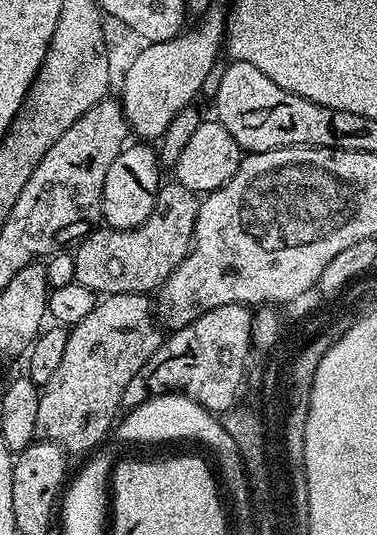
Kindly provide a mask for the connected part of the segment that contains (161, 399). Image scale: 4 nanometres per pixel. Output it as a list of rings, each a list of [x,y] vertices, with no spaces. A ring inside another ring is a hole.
[[[170,392],[151,396],[140,405],[131,408],[126,414],[128,415],[126,417],[124,415],[116,425],[116,435],[118,431],[118,437],[122,441],[162,443],[164,441],[196,439],[212,449],[217,449],[216,453],[220,459],[219,468],[217,467],[218,477],[225,494],[227,491],[230,497],[230,499],[228,498],[228,506],[233,514],[248,516],[252,513],[252,508],[250,508],[252,493],[241,454],[234,439],[224,429],[221,420],[213,412],[204,409],[195,399],[178,392]]]

